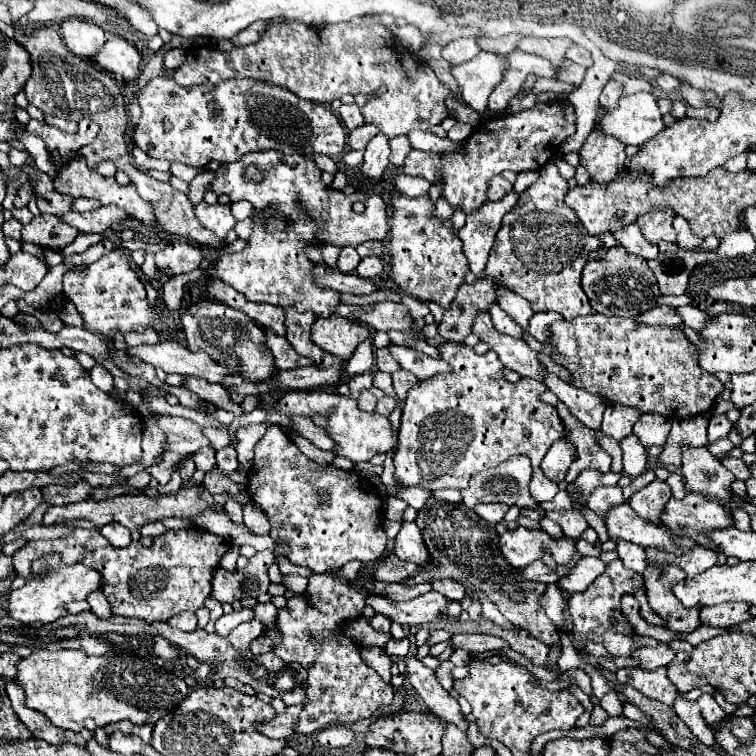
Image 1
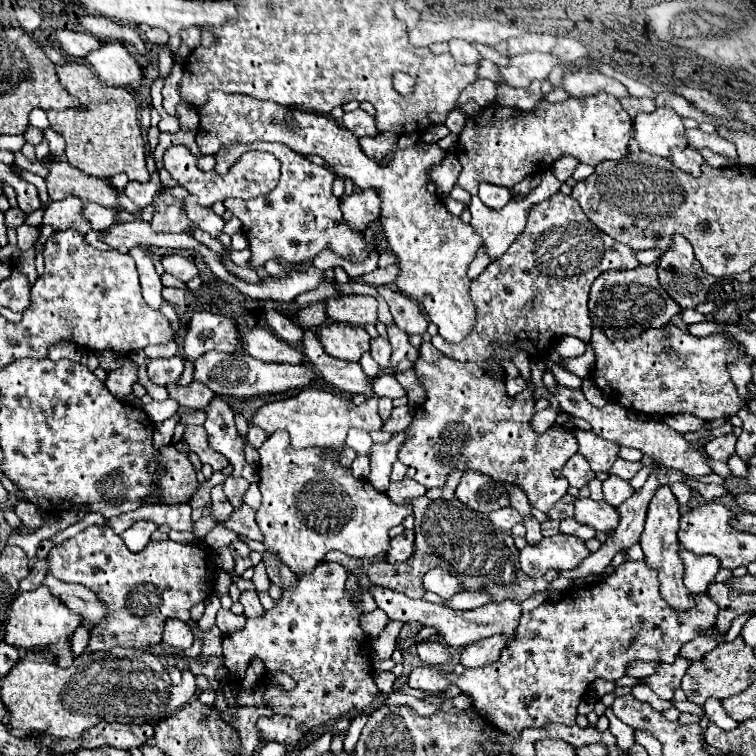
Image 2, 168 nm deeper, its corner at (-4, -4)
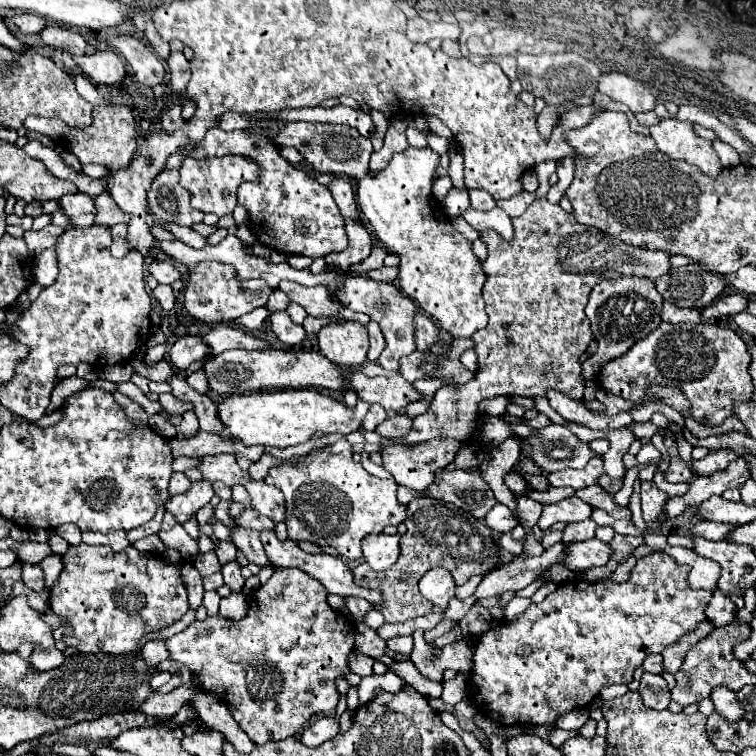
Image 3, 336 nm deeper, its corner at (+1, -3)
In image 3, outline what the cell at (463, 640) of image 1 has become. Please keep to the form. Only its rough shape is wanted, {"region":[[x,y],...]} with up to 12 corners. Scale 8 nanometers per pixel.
{"region":[[413,637],[387,641],[391,651],[407,655],[413,649]]}

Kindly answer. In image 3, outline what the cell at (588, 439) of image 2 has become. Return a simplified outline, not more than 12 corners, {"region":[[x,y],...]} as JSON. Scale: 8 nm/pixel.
{"region":[[563,425],[529,435],[533,459],[547,473],[581,469],[595,457]]}

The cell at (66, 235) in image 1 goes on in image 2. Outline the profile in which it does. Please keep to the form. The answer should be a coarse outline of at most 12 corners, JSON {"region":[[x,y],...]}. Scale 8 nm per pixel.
{"region":[[76,196],[50,202],[44,224],[54,230],[74,228],[82,236],[92,226],[82,216]]}

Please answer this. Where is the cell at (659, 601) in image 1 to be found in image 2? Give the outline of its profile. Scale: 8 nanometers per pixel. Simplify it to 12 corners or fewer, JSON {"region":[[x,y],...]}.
{"region":[[668,486],[648,504],[640,538],[676,610],[692,608],[678,558],[680,506]]}

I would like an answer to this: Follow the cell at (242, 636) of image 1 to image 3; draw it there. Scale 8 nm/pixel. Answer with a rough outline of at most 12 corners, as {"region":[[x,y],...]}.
{"region":[[297,567],[167,639],[257,745],[333,713],[355,623]]}

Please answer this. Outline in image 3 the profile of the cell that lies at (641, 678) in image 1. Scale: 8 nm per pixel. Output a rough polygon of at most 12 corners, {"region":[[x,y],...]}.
{"region":[[707,621],[699,631],[691,631],[663,651],[663,671],[675,675],[687,651],[693,649],[709,631]]}

